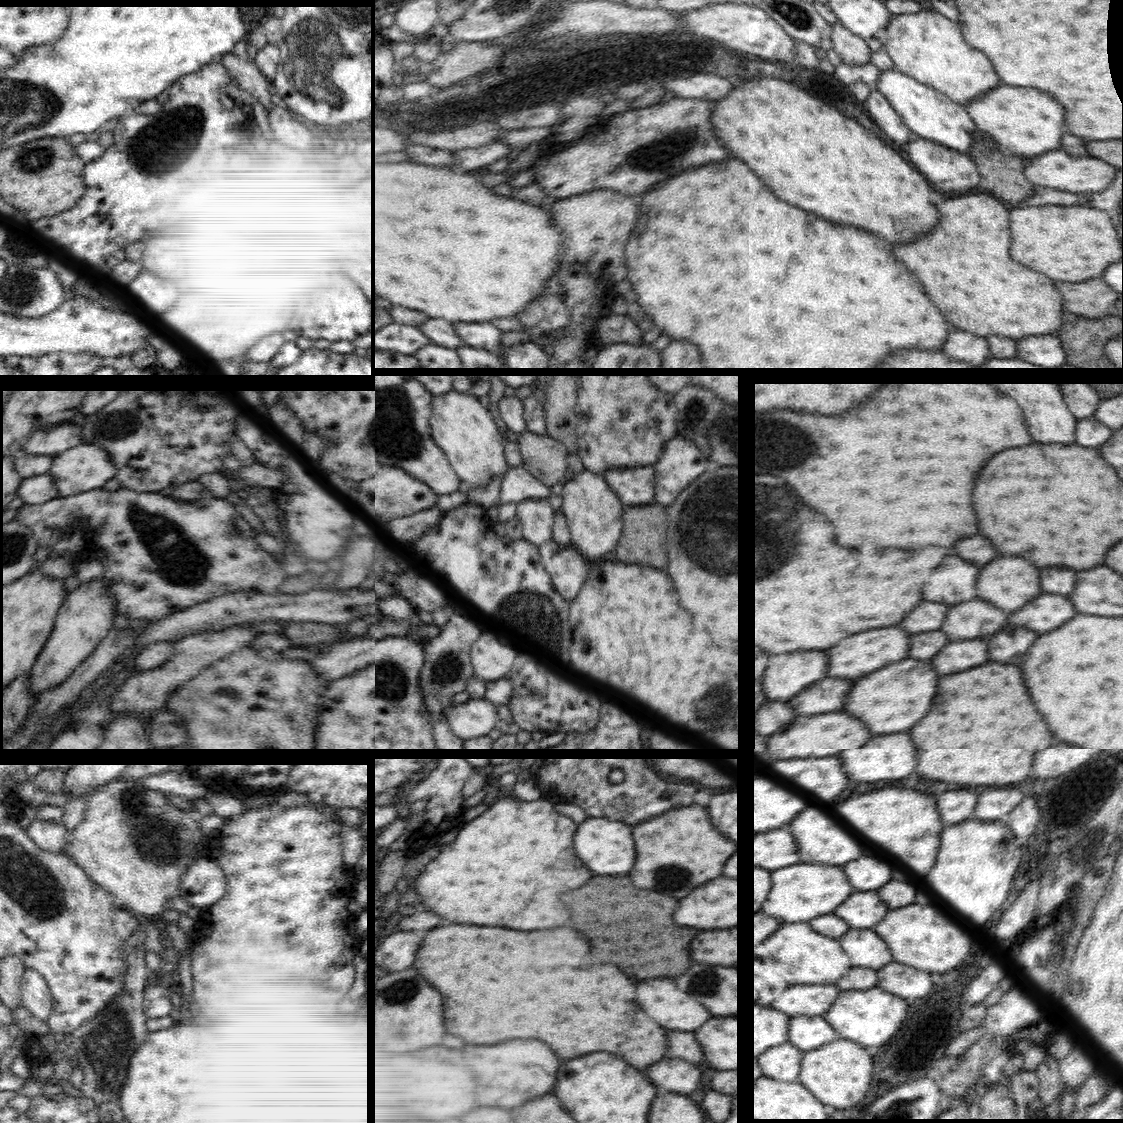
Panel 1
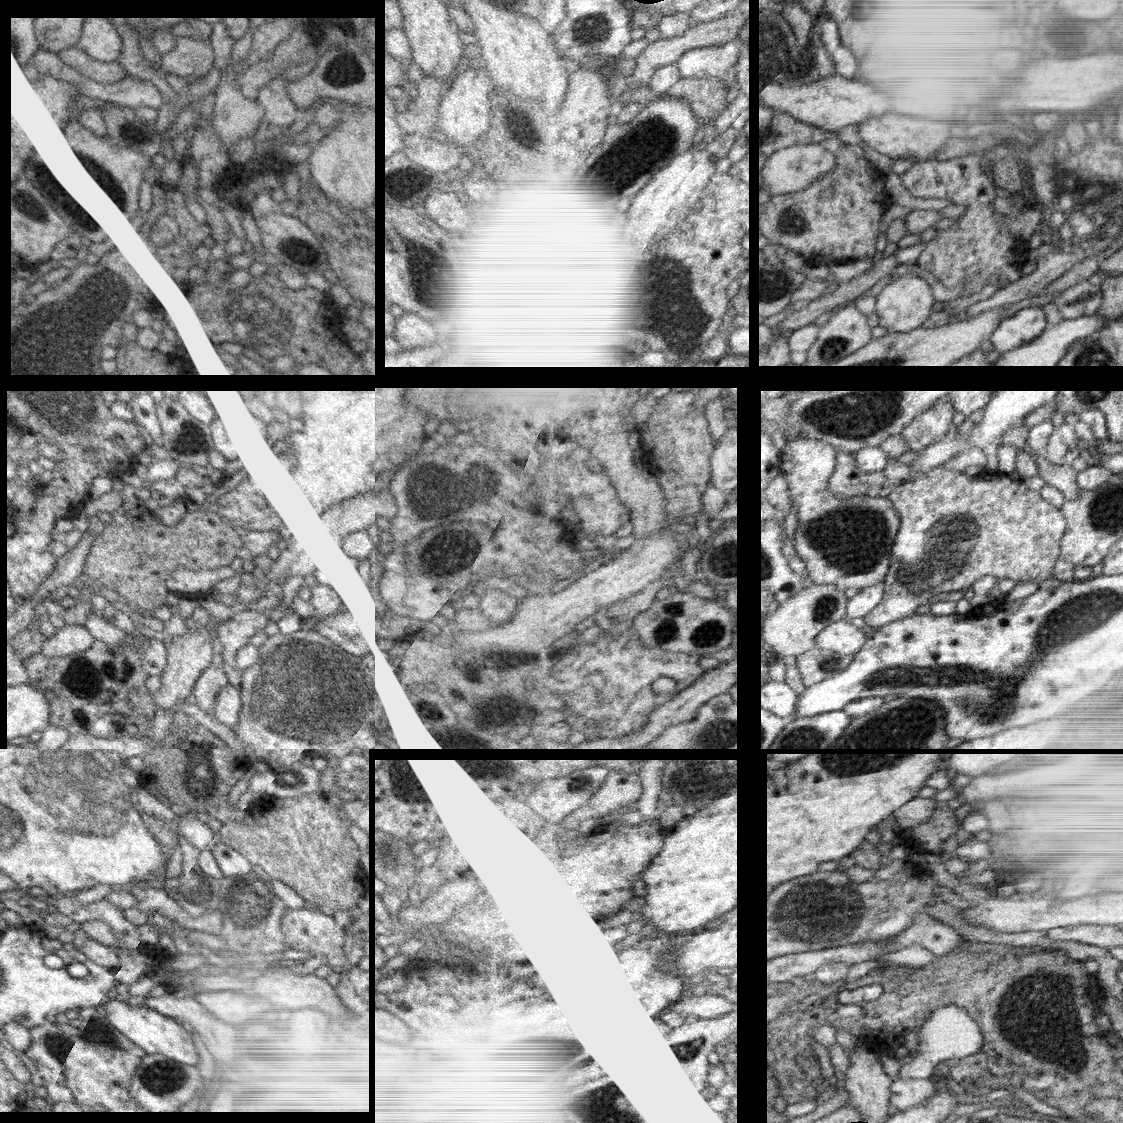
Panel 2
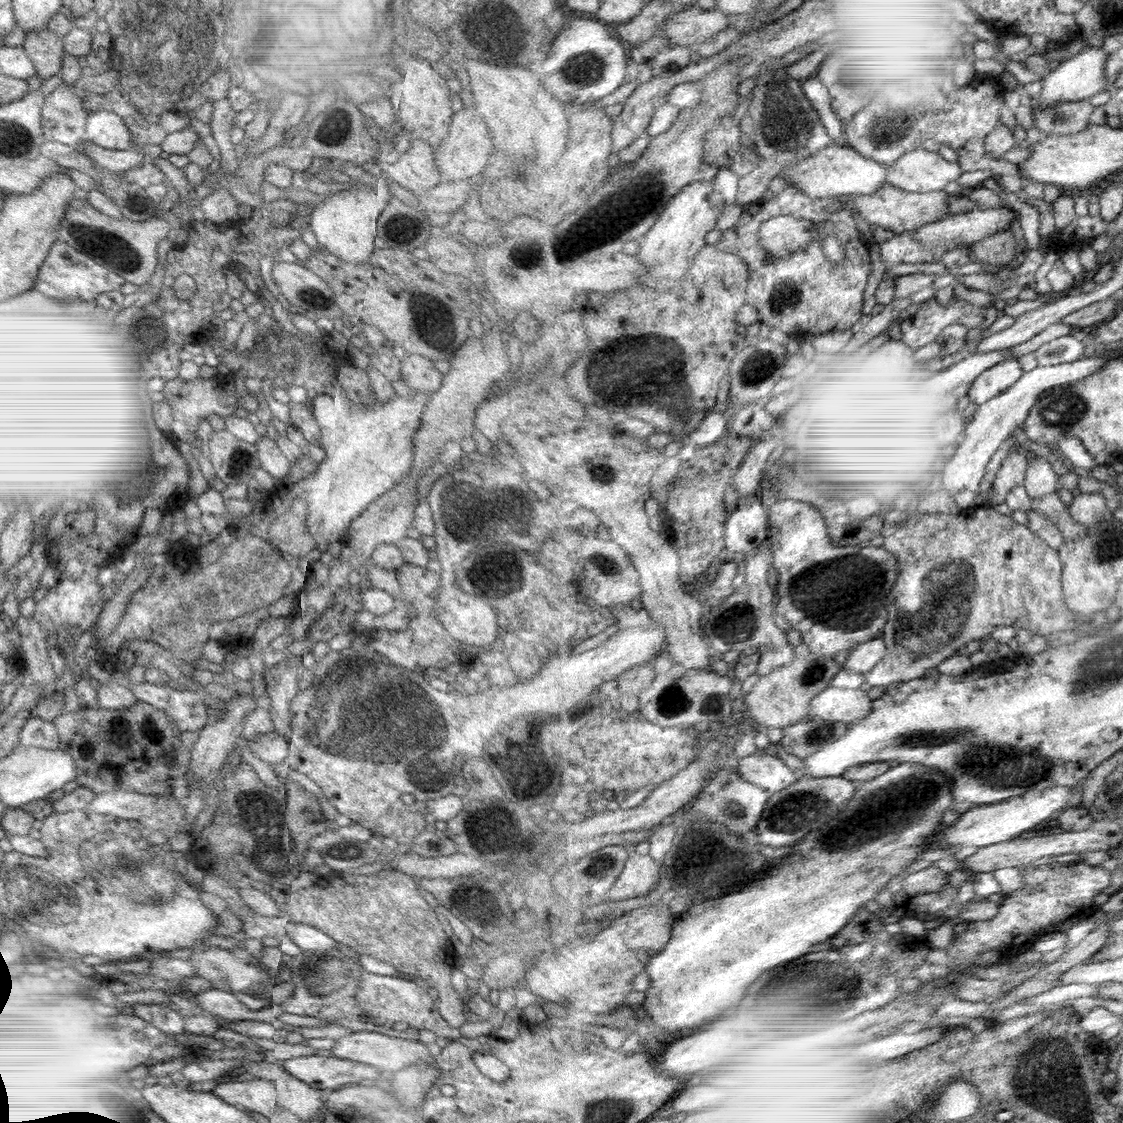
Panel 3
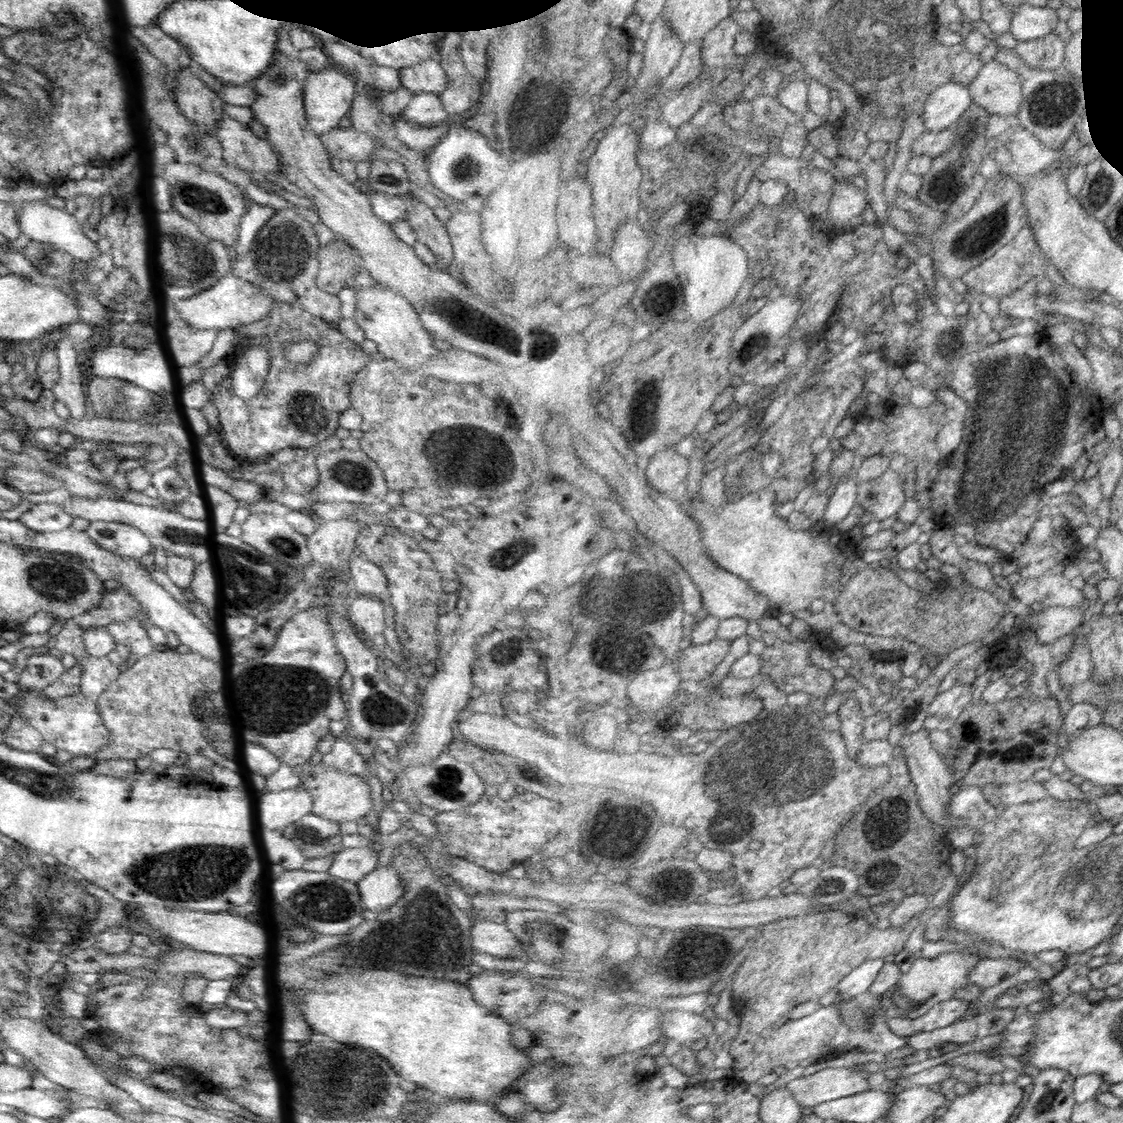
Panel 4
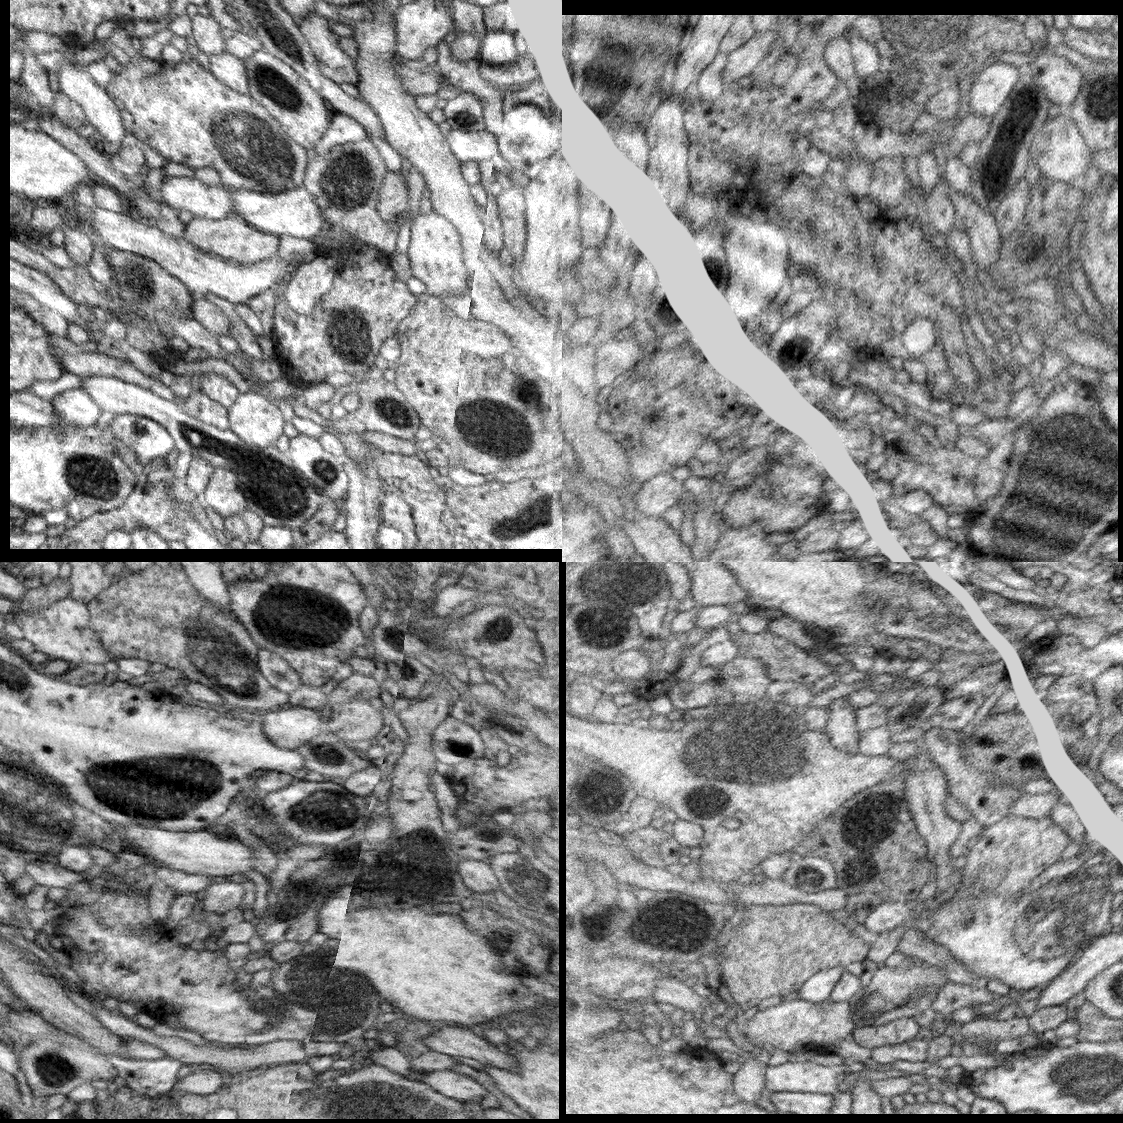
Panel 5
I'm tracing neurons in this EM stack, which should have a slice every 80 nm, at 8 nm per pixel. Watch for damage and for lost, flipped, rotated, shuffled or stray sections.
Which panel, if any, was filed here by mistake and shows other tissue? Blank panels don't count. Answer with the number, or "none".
1

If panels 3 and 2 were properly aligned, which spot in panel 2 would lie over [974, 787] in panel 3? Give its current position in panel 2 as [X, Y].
[952, 727]

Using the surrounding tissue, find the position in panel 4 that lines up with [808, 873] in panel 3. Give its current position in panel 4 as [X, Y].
[325, 962]

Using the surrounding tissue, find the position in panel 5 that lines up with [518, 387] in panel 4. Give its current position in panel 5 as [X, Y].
[541, 365]

